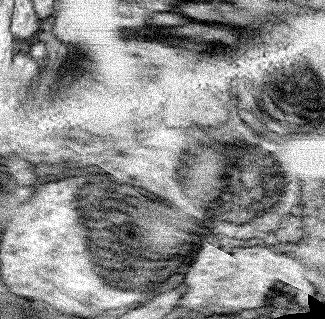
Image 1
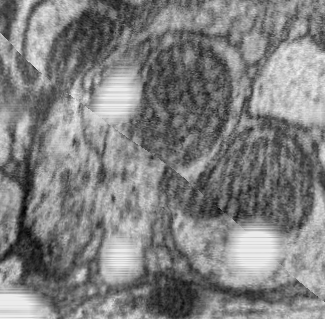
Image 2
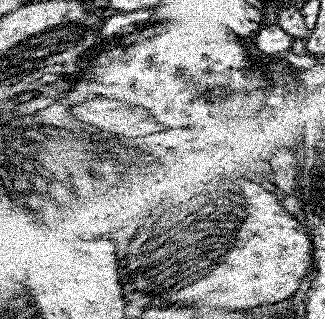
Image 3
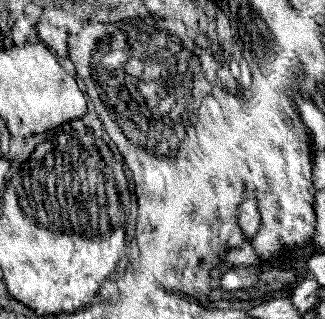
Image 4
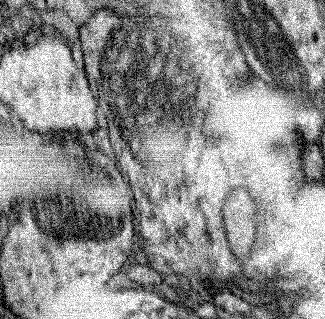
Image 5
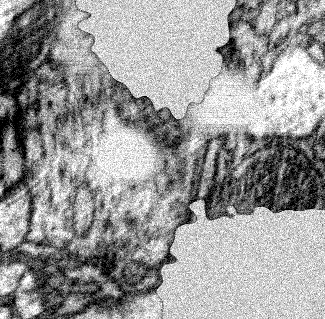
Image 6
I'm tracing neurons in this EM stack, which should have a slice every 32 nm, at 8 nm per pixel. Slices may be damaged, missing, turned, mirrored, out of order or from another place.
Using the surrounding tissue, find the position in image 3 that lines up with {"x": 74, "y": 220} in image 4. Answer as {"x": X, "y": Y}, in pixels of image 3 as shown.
{"x": 229, "y": 225}

